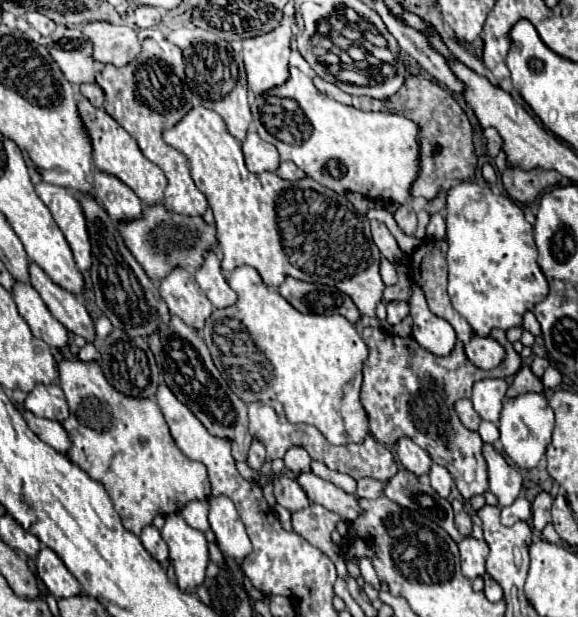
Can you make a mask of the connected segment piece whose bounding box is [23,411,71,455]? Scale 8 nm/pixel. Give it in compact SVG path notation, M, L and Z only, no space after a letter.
M23 411L25 421L29 423L29 429L45 443L49 443L55 451L59 451L61 455L67 455L71 449L71 439L67 435L67 431L61 427L59 421L51 421L51 419L39 419L29 411Z

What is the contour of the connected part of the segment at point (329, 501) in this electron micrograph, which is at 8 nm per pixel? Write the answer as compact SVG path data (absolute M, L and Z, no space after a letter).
M299 473L295 481L307 493L309 501L337 513L341 519L345 519L345 523L351 523L353 519L357 519L357 515L361 515L361 507L357 507L357 495L347 495L333 483L323 481L313 473Z

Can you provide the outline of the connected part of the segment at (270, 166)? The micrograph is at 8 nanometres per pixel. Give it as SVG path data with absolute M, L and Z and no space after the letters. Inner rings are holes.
M255 131L247 133L247 139L243 141L243 155L245 155L245 165L251 173L275 171L279 167L277 149L271 143L263 141Z

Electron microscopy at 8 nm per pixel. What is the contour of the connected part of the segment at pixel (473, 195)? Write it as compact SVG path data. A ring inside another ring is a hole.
M457 183L457 185L451 187L449 193L447 193L447 243L449 243L449 251L447 251L447 265L449 265L449 297L451 297L451 303L453 303L453 309L455 309L461 317L465 317L467 323L469 323L469 325L473 327L473 331L475 331L475 337L469 341L467 355L469 355L469 359L471 359L477 367L481 367L481 369L495 369L497 363L501 363L501 359L505 357L505 351L503 351L503 347L501 347L495 339L489 337L491 329L503 329L503 331L507 331L507 329L511 329L511 327L523 325L523 315L525 315L527 311L531 311L531 309L535 307L535 303L543 301L543 299L547 297L547 293L549 293L547 279L545 279L545 275L541 273L541 269L537 267L537 247L535 247L535 241L533 241L533 227L525 221L523 211L521 211L509 197L495 195L495 193L489 189L489 185L481 187L481 185L477 185L477 183ZM467 205L473 205L471 211L463 211Z

